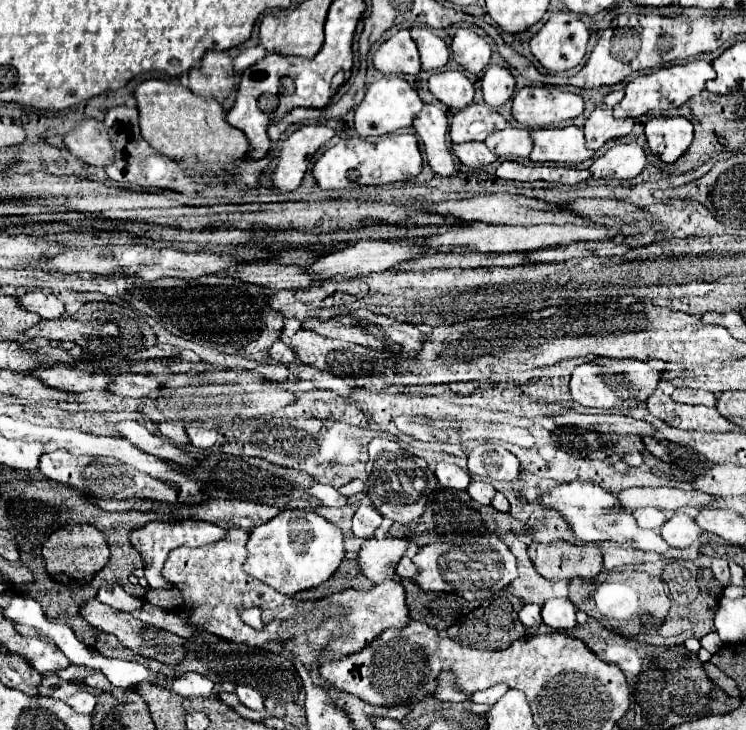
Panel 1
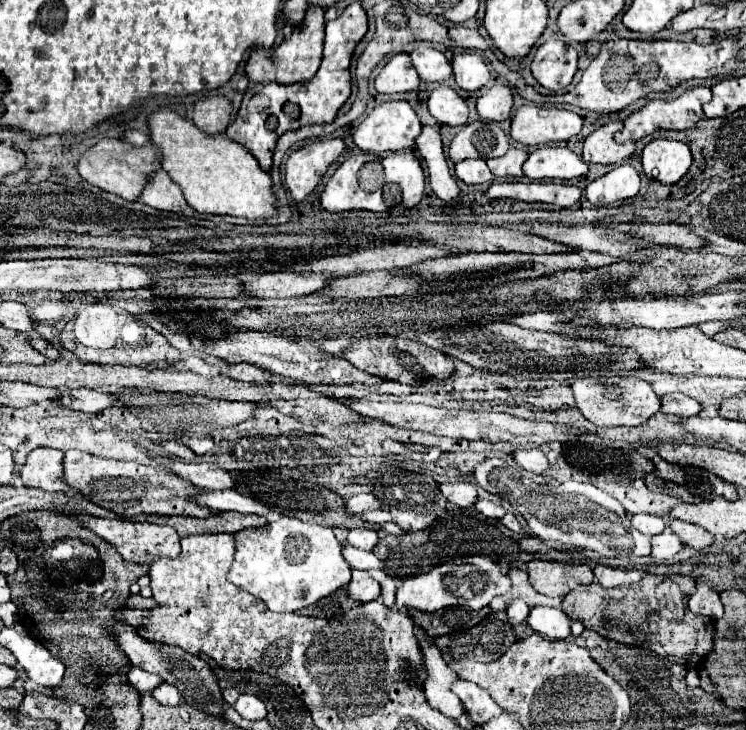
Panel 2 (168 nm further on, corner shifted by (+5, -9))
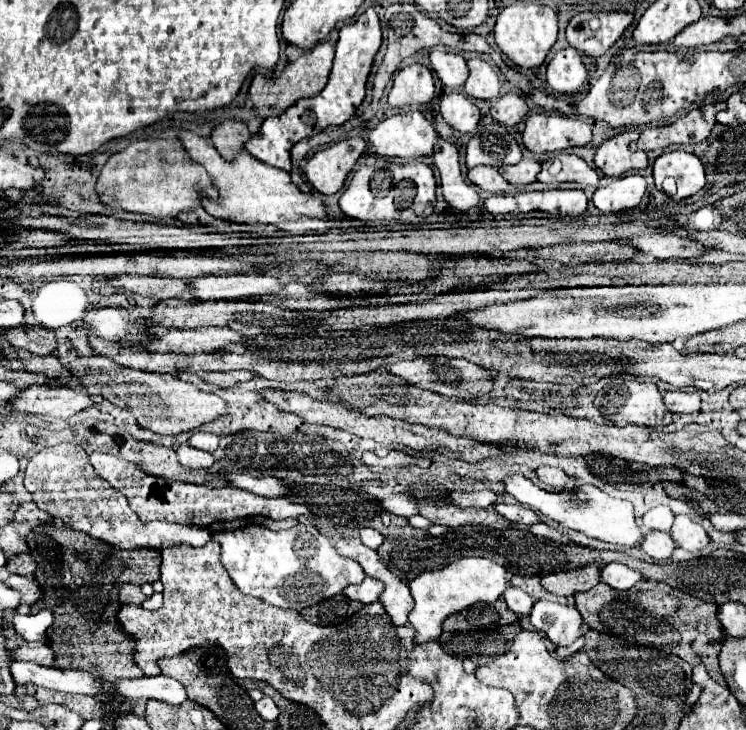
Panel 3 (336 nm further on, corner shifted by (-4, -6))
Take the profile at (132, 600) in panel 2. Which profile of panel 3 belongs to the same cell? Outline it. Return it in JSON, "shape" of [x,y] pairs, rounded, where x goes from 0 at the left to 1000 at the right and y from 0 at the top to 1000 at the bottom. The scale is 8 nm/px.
{"shape":[[[165,801],[160,807],[160,823],[162,826],[178,826],[178,829],[189,829],[197,823],[197,818],[189,812],[189,804],[184,801]]]}

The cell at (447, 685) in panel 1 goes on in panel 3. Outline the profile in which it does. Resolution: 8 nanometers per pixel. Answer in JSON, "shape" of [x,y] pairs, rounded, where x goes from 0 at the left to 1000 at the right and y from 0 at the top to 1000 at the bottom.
{"shape":[[[621,763],[615,768],[602,771],[594,779],[564,785],[548,799],[548,804],[556,821],[548,853],[556,859],[556,878],[572,881],[588,875],[591,853],[597,851],[597,845],[637,826],[664,826],[682,804],[682,796],[680,796],[680,779],[672,777],[669,771],[647,763]]]}

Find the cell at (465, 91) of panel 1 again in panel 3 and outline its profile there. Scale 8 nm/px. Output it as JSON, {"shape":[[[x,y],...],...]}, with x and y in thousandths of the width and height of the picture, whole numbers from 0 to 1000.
{"shape":[[[605,125],[591,133],[591,158],[607,177],[618,182],[634,182],[645,163],[639,144],[615,125]]]}

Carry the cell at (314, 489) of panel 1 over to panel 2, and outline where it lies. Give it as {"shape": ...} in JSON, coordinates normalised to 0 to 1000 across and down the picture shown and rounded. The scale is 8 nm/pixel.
{"shape":[[[503,699],[493,700],[484,704],[485,710],[497,716],[511,718],[515,715],[524,715],[527,712],[525,705],[520,700]]]}

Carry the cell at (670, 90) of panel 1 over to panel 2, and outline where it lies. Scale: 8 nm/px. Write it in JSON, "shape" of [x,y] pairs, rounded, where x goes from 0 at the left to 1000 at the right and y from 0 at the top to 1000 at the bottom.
{"shape":[[[930,121],[930,123],[920,126],[917,132],[912,132],[912,134],[906,134],[906,137],[895,137],[895,140],[890,140],[890,137],[874,137],[874,140],[869,140],[861,151],[845,156],[845,159],[836,164],[836,175],[834,175],[828,184],[823,184],[823,192],[826,192],[826,195],[842,195],[842,192],[855,195],[855,192],[871,186],[871,184],[879,181],[879,178],[922,178],[922,175],[928,175],[936,164],[944,162],[941,145],[944,145],[946,140],[952,140],[952,137],[954,137],[952,121]]]}

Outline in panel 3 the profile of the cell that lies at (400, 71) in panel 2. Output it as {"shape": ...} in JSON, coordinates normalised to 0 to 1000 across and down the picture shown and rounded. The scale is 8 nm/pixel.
{"shape":[[[551,86],[529,100],[527,119],[519,130],[521,144],[540,147],[551,141],[572,141],[580,136],[583,116],[580,103],[572,92],[562,86]]]}

